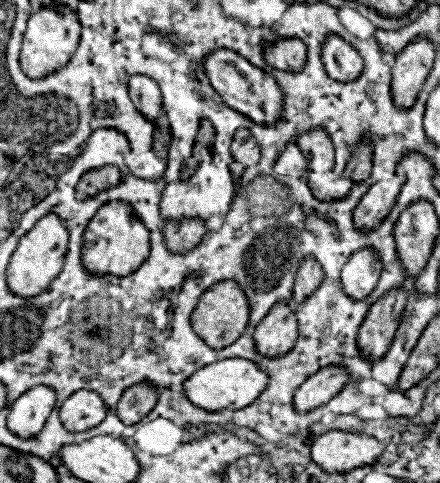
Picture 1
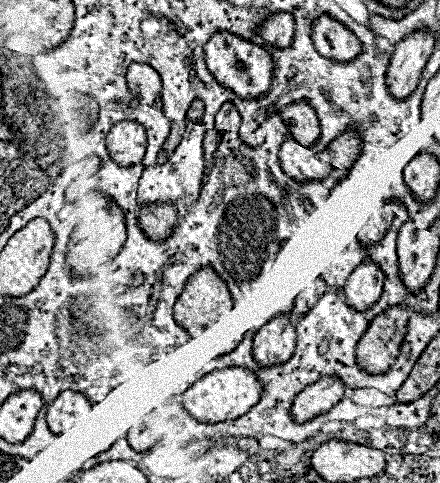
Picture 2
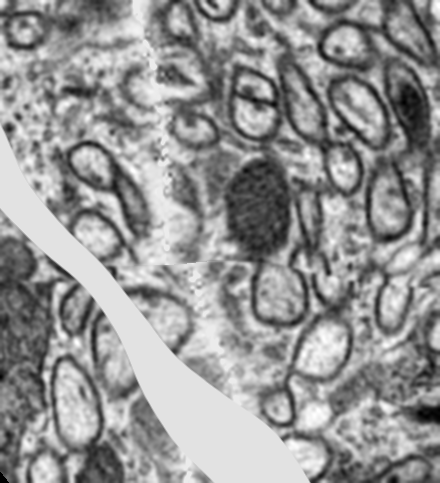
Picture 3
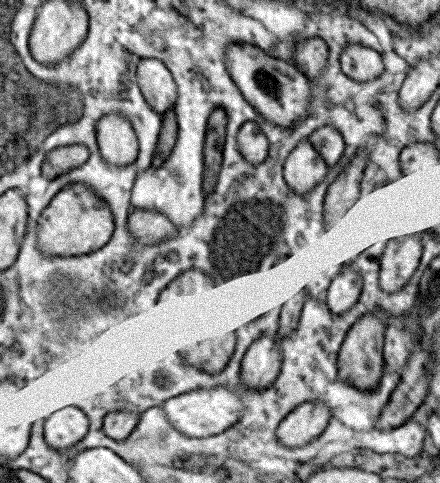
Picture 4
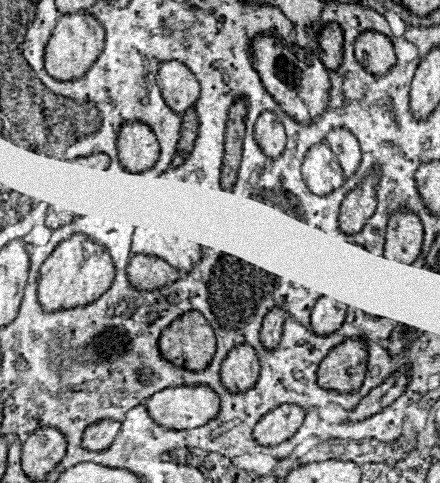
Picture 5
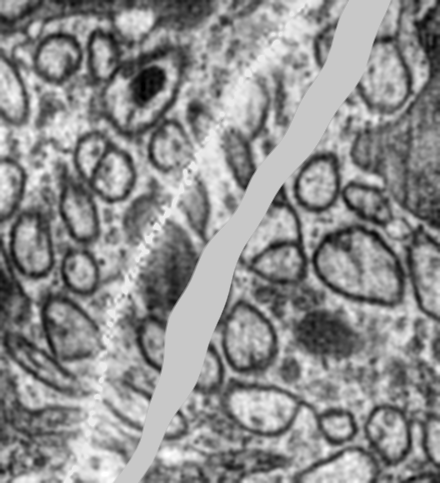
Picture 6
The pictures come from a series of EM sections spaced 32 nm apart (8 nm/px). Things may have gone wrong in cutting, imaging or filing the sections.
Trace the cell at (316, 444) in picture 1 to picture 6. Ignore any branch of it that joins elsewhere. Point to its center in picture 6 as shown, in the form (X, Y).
(99, 468)

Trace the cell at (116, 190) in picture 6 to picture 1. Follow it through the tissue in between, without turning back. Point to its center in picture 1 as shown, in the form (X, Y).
(330, 180)

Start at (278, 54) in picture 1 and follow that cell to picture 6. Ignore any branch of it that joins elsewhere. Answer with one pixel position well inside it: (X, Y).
(103, 56)

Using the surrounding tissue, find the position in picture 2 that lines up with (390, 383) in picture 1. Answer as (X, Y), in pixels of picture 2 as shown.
(394, 393)

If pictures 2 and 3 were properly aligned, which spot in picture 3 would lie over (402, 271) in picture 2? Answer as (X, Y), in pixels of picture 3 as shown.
(360, 130)

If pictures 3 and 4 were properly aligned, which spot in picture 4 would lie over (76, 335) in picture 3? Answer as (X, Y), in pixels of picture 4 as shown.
(45, 178)

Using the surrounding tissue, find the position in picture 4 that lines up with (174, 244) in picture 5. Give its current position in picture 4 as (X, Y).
(175, 201)

